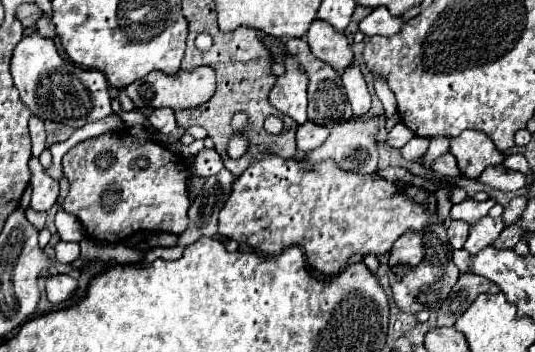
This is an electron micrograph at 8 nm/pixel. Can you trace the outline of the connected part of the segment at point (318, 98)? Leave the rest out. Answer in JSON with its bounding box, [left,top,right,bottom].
[285,39,353,127]

